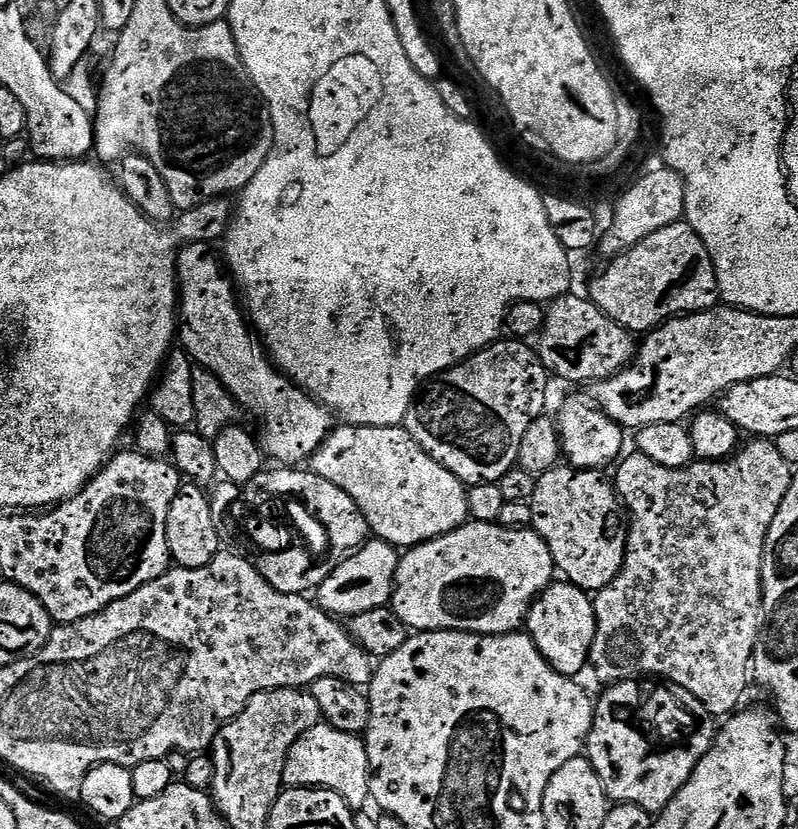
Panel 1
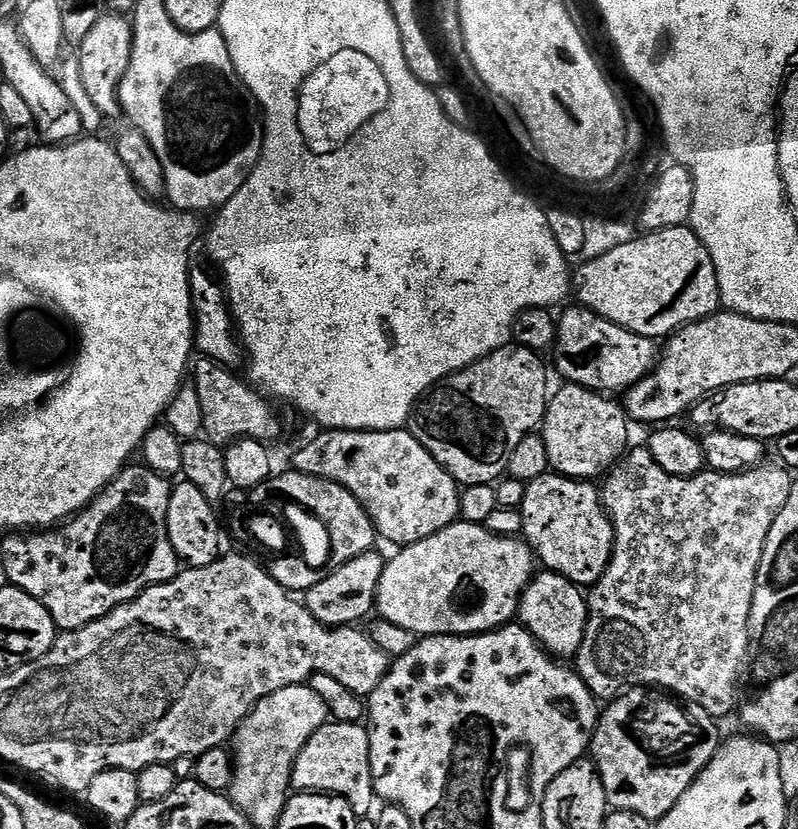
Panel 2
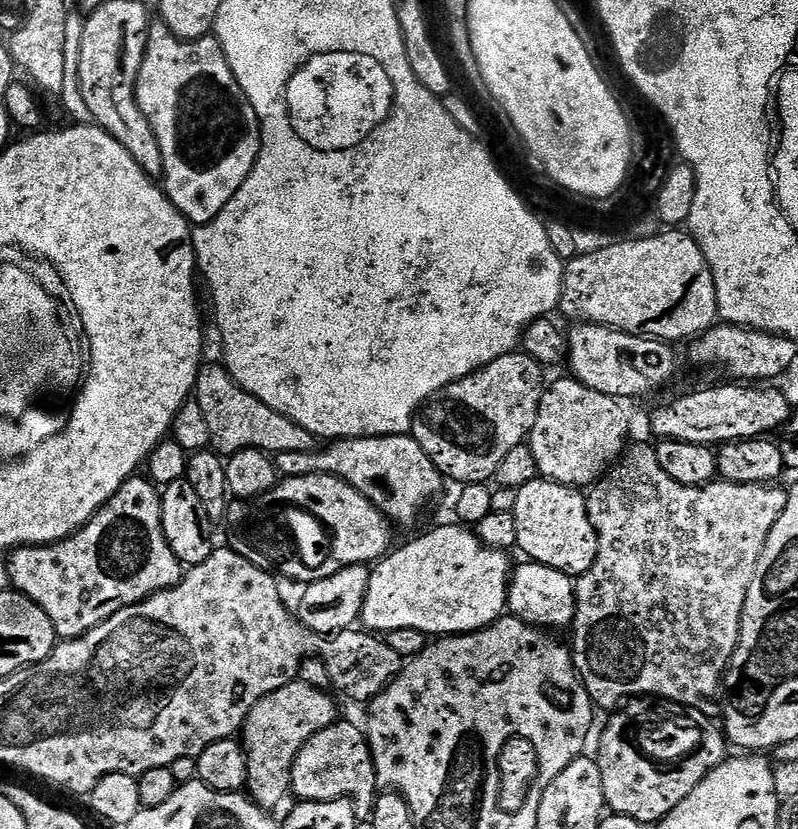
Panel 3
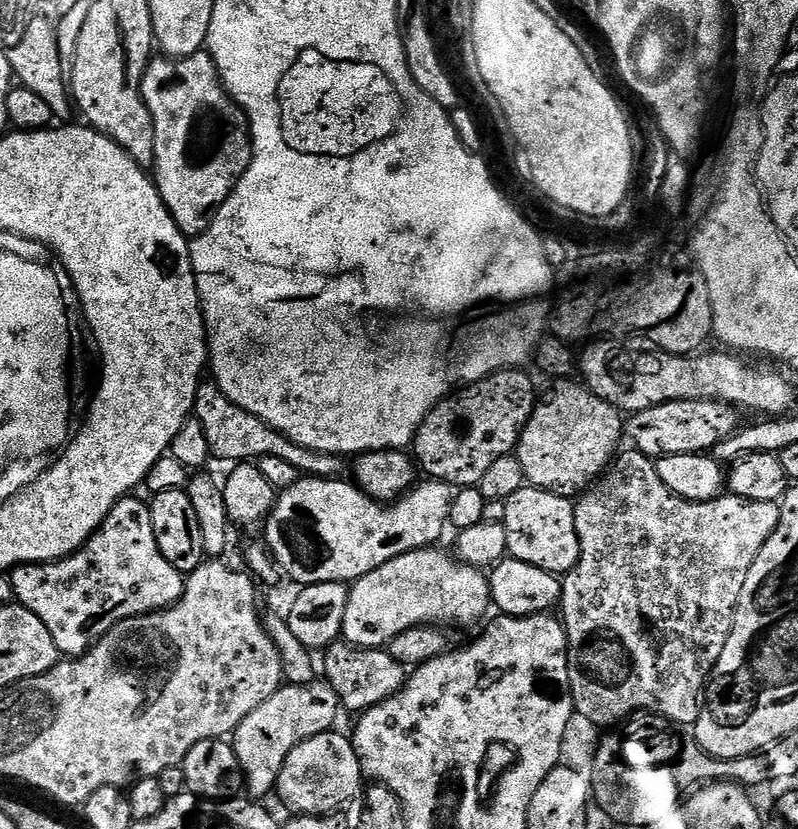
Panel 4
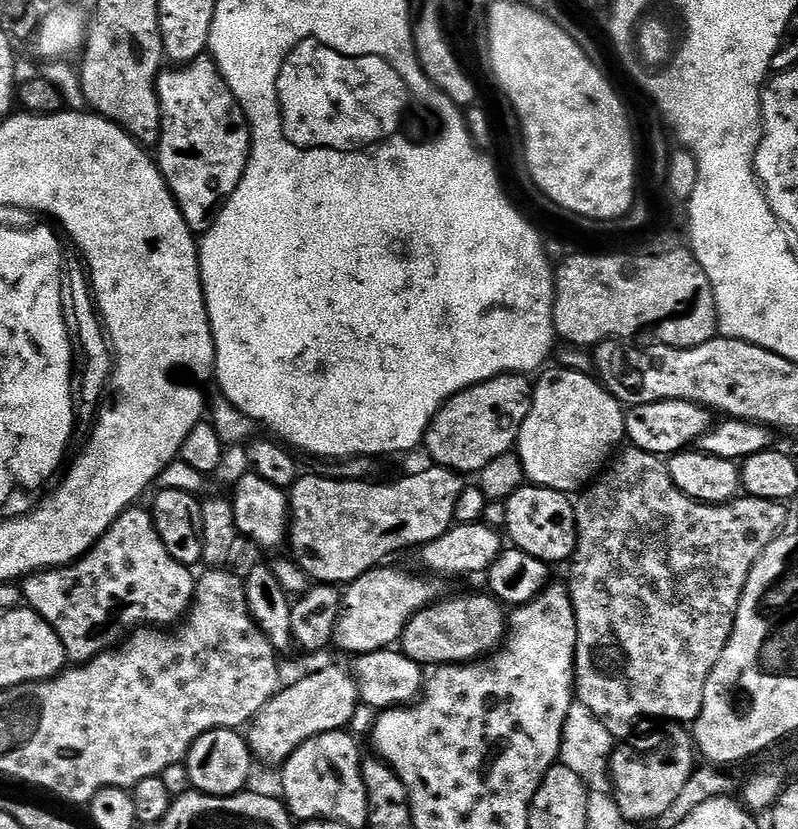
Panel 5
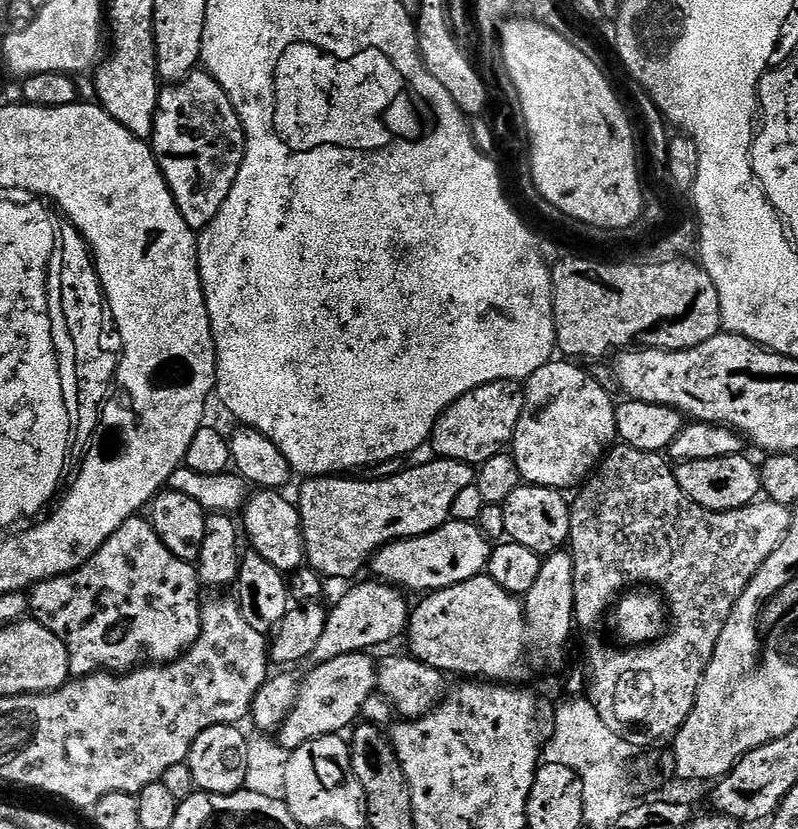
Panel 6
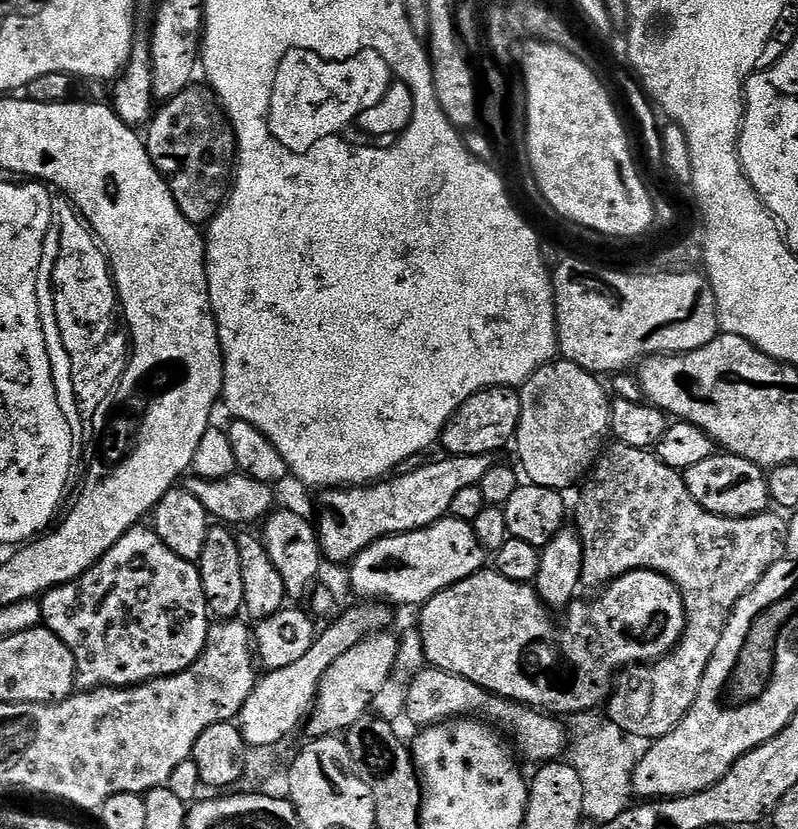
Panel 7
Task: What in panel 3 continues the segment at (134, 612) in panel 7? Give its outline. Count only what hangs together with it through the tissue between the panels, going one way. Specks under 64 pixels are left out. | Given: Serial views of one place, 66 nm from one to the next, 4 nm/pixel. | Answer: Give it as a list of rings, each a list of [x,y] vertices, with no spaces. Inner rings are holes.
[[[137,474],[94,514],[92,521],[67,540],[38,548],[17,548],[11,553],[12,561],[6,564],[11,587],[33,600],[50,618],[57,637],[65,641],[84,636],[92,628],[108,620],[115,612],[179,584],[182,565],[164,537],[160,525],[161,493],[157,485]]]

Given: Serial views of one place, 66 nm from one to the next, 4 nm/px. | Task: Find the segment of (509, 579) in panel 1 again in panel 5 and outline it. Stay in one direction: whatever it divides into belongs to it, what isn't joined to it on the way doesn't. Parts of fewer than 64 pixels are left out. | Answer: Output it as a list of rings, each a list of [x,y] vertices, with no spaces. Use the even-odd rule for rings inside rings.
[[[388,567],[371,568],[343,589],[340,612],[334,627],[334,644],[342,651],[359,654],[391,649],[399,641],[410,618],[441,599],[442,592],[435,579]]]

